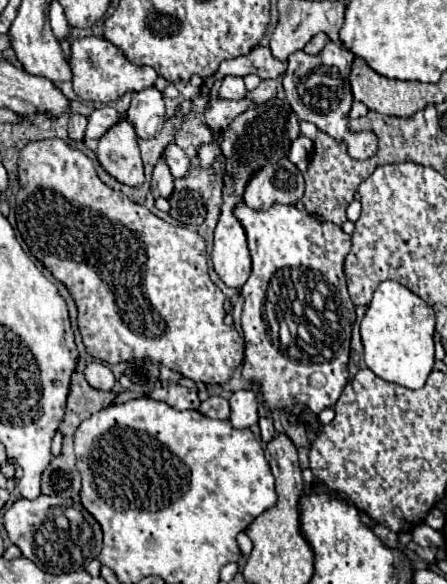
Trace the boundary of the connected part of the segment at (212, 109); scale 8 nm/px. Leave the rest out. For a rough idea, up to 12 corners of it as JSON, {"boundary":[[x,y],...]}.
{"boundary":[[209,99],[203,119],[213,129],[225,129],[243,109],[249,99]]}

